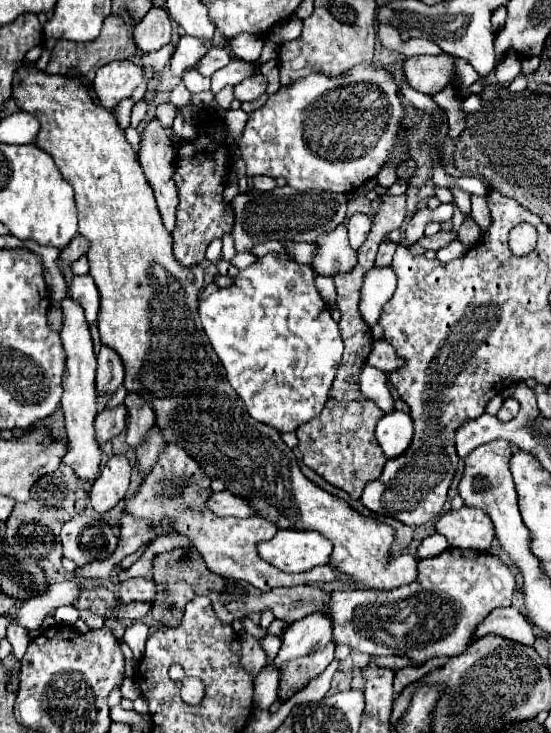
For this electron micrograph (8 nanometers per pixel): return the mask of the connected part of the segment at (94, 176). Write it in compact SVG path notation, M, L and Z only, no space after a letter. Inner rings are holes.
M20 66L14 84L16 104L40 118L40 134L36 146L48 152L58 164L66 182L74 188L74 200L78 208L78 232L90 240L88 260L90 274L100 290L100 314L98 328L102 344L114 348L126 370L124 386L128 392L138 392L154 406L156 424L160 426L166 442L178 442L190 456L198 458L206 474L228 480L228 490L246 496L256 512L276 524L278 528L292 530L316 530L334 544L330 566L340 574L354 578L364 588L392 590L402 584L416 580L416 558L414 556L390 556L390 544L394 530L370 516L362 516L352 510L342 498L336 498L316 484L312 484L302 472L292 450L282 442L280 432L274 428L254 422L246 412L244 402L230 386L224 376L226 370L218 360L214 348L208 342L206 332L198 316L198 292L204 286L202 268L182 266L172 252L172 236L162 226L160 212L154 194L138 166L136 154L128 144L124 132L118 128L110 110L100 108L88 96L88 90L72 78L48 76L38 72L34 66Z

